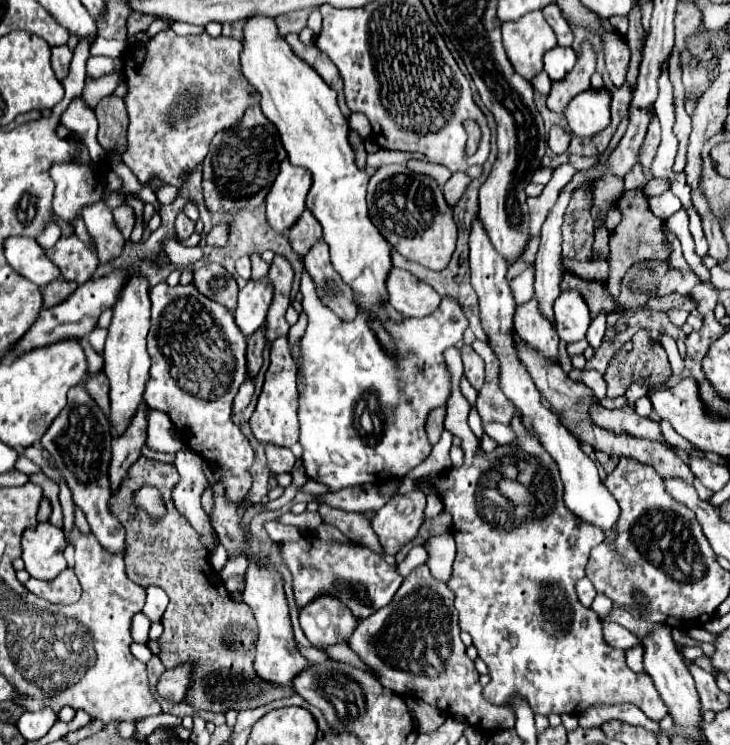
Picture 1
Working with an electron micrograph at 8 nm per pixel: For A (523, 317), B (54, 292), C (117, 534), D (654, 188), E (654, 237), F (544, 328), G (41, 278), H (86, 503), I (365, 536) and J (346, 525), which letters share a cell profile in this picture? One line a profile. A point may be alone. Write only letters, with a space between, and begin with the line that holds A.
A F
B
C H
D
E
G
I J

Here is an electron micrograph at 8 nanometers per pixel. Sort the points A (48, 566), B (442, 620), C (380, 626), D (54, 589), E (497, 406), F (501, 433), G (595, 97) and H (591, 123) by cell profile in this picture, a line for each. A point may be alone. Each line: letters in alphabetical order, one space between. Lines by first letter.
A
B C
D
E
F
G H

